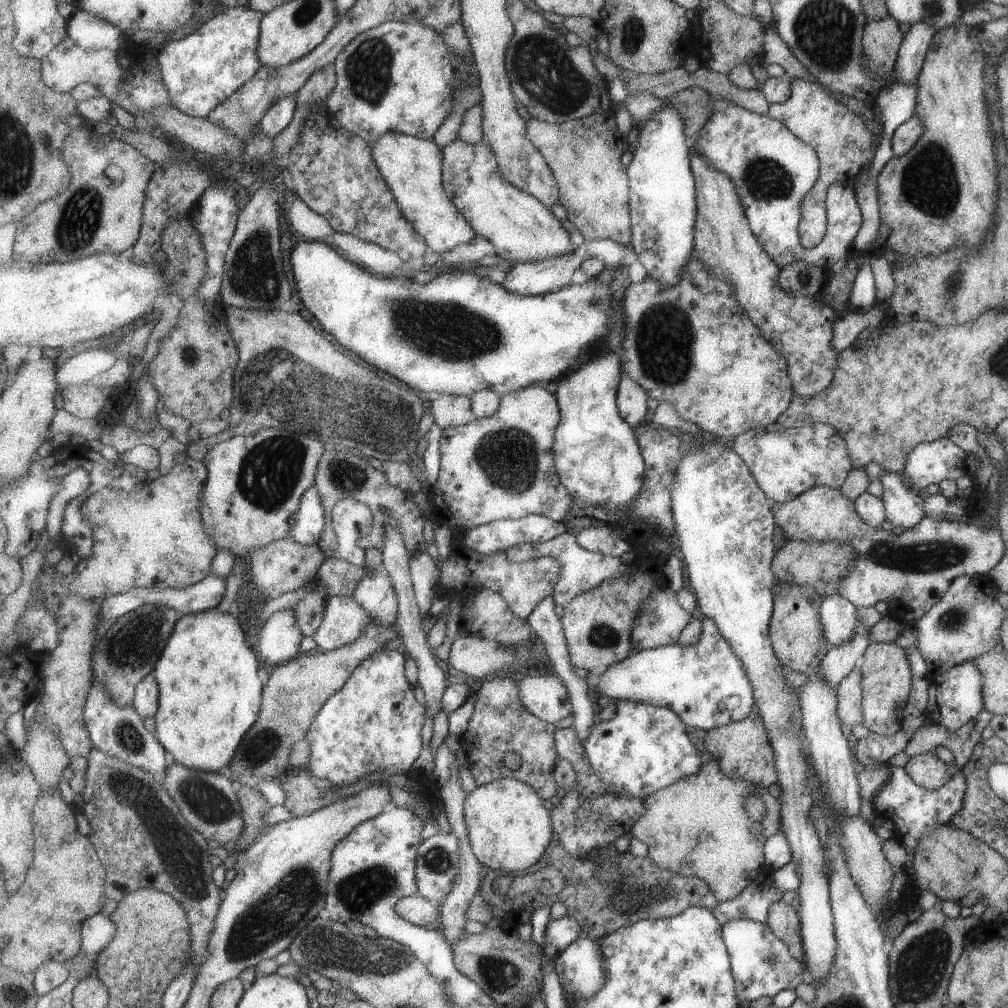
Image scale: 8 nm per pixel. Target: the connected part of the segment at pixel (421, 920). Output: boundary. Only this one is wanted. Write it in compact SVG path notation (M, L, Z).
M418 892L399 900L396 909L405 920L420 927L433 926L437 916L441 916L435 902L430 901Z

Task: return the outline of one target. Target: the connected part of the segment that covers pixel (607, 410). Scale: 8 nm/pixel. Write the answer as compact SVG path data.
M609 352L564 377L555 392L562 422L557 427L554 453L562 483L575 499L616 509L630 507L646 479L646 460L636 430L623 420L618 407L621 371L619 356Z

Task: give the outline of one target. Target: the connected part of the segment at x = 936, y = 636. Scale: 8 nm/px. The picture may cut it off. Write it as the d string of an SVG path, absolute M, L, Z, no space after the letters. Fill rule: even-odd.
M960 575L952 581L942 599L913 624L917 632L916 644L926 664L927 674L932 674L936 679L956 664L973 660L997 646L999 626L1005 618L1005 610L995 598L993 583L989 586L989 577L979 575L977 578L979 582L987 582L987 586L979 584L977 590L977 584L971 578Z

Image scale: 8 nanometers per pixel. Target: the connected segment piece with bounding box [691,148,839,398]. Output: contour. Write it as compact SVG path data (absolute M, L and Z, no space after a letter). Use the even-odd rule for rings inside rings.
M692 148L691 154L692 169L696 178L698 215L695 221L694 254L706 264L708 272L713 271L723 280L731 281L736 288L738 299L742 308L747 314L763 328L763 336L767 339L775 350L786 358L789 368L790 380L793 384L793 393L797 396L816 395L822 391L833 376L834 364L837 363L837 356L831 346L831 330L833 322L837 319L838 312L824 305L820 298L793 296L786 293L778 285L778 265L770 259L770 256L763 250L763 245L753 232L750 220L746 215L746 208L742 203L742 196L738 193L738 188L734 180L715 165L712 165L703 155L695 152Z

